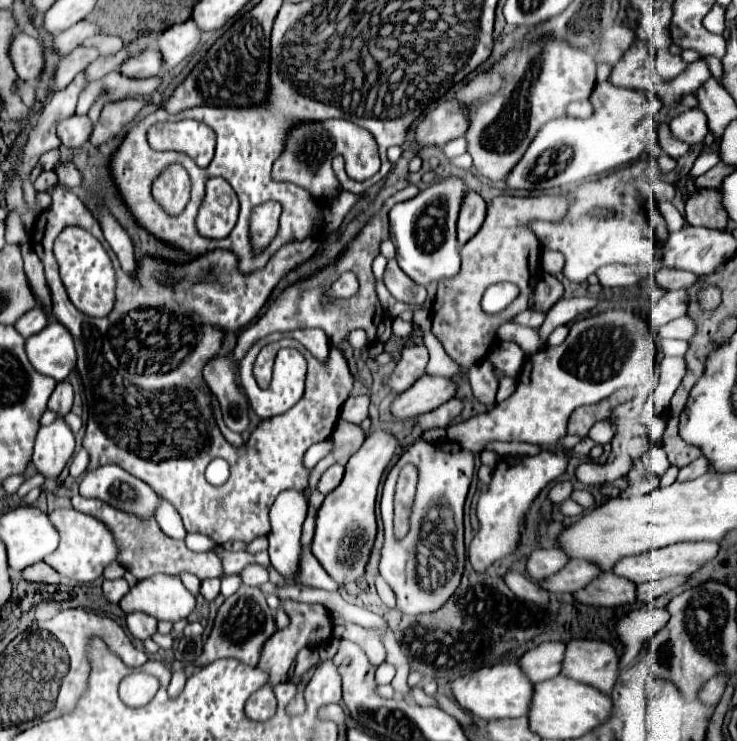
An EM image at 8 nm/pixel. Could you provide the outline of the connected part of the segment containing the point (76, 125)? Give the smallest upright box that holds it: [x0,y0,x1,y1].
[56,115,92,147]

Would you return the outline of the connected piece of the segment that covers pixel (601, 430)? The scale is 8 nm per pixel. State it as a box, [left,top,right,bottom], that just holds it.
[590,421,614,445]

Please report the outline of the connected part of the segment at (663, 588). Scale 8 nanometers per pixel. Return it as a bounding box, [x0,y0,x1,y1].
[638,575,690,601]

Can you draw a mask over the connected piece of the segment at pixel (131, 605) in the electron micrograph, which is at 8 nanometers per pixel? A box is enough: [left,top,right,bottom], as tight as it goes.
[120,575,196,621]

